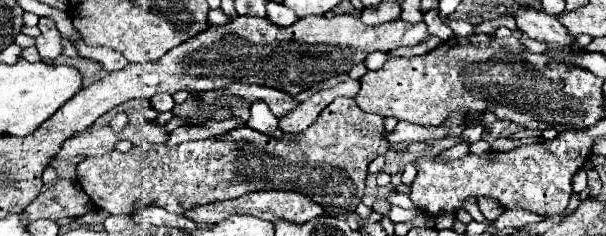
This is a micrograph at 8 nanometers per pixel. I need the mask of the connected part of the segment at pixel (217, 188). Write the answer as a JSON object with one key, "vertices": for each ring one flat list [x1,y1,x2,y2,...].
{"vertices":[[336,98,318,116,318,122,306,132,284,134,282,140,274,140,248,126,242,126,232,130,228,136,182,142,176,148,168,148,164,144,140,144,140,148,132,146,132,150,126,154,114,150,104,158,84,158,78,164,78,182,90,200,110,214,134,214,144,206,160,206,168,212,182,214,196,204,208,204,212,200,222,202,256,190,294,190,316,200,330,216,338,216,352,212,362,200,368,164,388,150,384,132,386,130,380,116,362,112,354,98]]}

